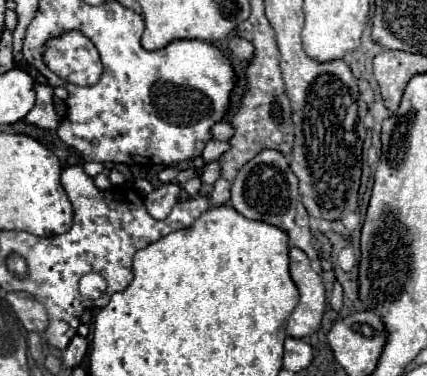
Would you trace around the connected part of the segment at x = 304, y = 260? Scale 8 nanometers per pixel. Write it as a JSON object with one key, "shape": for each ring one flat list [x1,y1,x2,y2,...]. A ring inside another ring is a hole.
{"shape":[[290,248,290,274,300,290,300,302,288,318,286,332,294,338,306,338,316,332,326,308,322,278,312,270,308,256,300,248]]}

